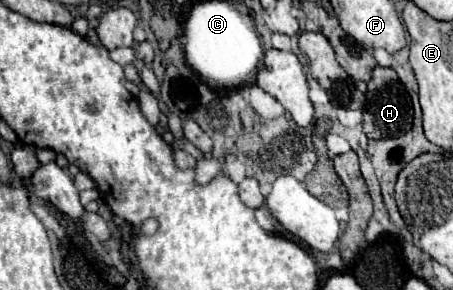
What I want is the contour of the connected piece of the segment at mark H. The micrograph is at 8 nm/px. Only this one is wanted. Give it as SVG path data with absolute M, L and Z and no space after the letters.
M375 66L373 76L367 82L365 108L363 108L363 132L367 134L367 138L395 138L405 134L411 128L411 122L413 122L413 106L405 86L397 78L397 72L391 68Z

